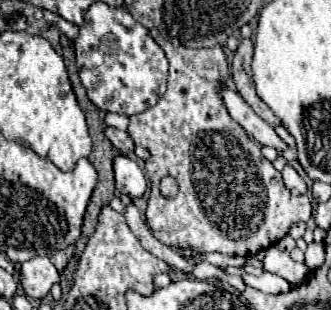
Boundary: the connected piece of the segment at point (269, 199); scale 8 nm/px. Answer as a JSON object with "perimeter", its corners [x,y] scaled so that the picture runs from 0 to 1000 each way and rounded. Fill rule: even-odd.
{"perimeter":[[[453,94],[453,113],[459,113],[465,132],[495,158],[495,171],[502,171],[502,184],[508,184],[508,197],[514,197],[508,294],[502,294],[502,306],[495,306],[465,345],[453,345],[453,352],[435,358],[435,365],[417,365],[417,371],[393,377],[387,435],[405,448],[405,461],[423,461],[429,474],[441,474],[441,481],[459,494],[459,513],[441,526],[441,558],[447,558],[447,571],[453,571],[453,610],[459,610],[459,616],[453,616],[453,642],[447,642],[447,674],[441,674],[441,713],[447,713],[447,732],[459,739],[465,765],[471,765],[483,784],[495,784],[495,790],[508,790],[508,797],[526,797],[526,803],[568,803],[568,797],[574,797],[580,810],[604,810],[604,816],[647,816],[647,810],[659,810],[659,816],[683,816],[683,823],[767,823],[773,810],[840,784],[840,777],[870,752],[870,739],[876,739],[882,719],[931,713],[931,706],[937,706],[937,687],[943,687],[937,635],[931,635],[931,629],[900,629],[900,635],[882,629],[882,623],[858,603],[846,552],[834,552],[834,545],[822,539],[822,526],[816,526],[810,513],[792,506],[785,468],[779,468],[767,448],[755,448],[755,442],[743,435],[743,423],[737,423],[713,390],[701,390],[701,377],[689,371],[689,358],[683,358],[683,345],[677,345],[677,332],[671,332],[671,319],[665,319],[665,306],[659,306],[659,268],[677,261],[677,255],[689,248],[689,203],[683,203],[683,177],[677,177],[671,152],[665,152],[665,145],[634,152],[634,158],[526,152],[526,145],[508,139],[471,94]],[[508,565],[526,571],[526,577],[538,584],[538,629],[532,629],[532,635],[514,635],[514,642],[508,642],[508,635],[489,635],[489,623],[483,623],[483,610],[477,610],[483,577],[489,577],[489,571],[508,571]]]}

